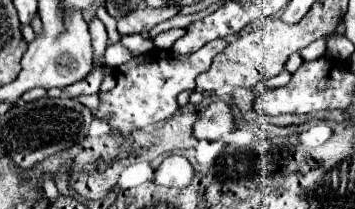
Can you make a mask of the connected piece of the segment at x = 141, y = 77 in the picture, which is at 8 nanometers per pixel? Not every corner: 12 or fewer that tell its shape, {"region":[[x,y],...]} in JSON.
{"region":[[224,40],[150,50],[114,70],[96,118],[114,134],[170,118]]}

